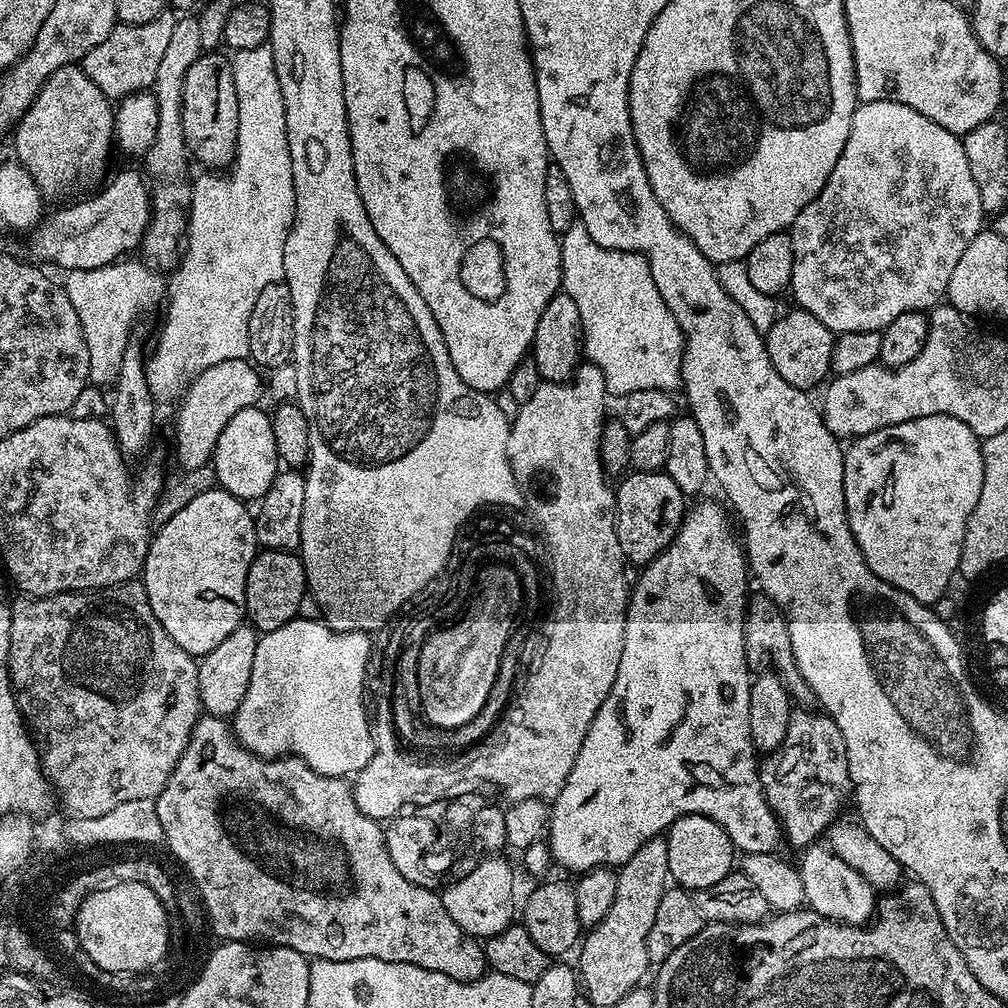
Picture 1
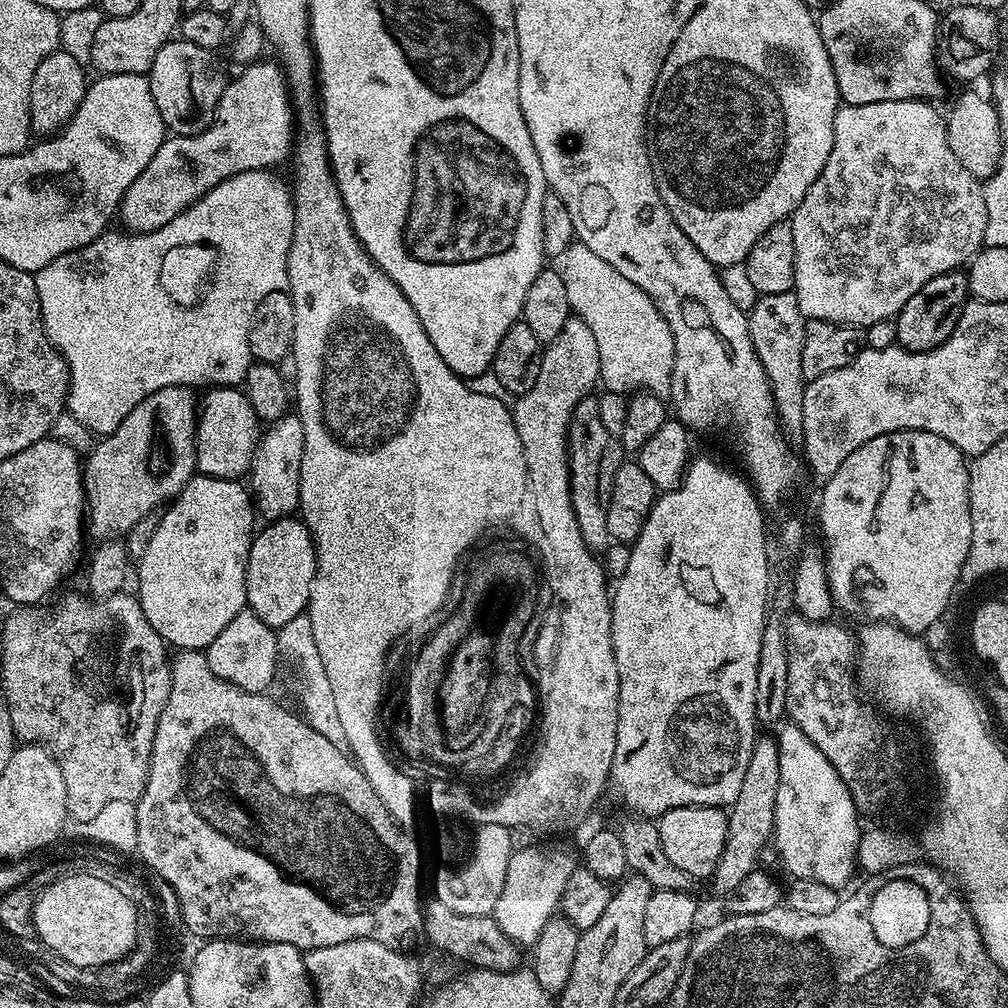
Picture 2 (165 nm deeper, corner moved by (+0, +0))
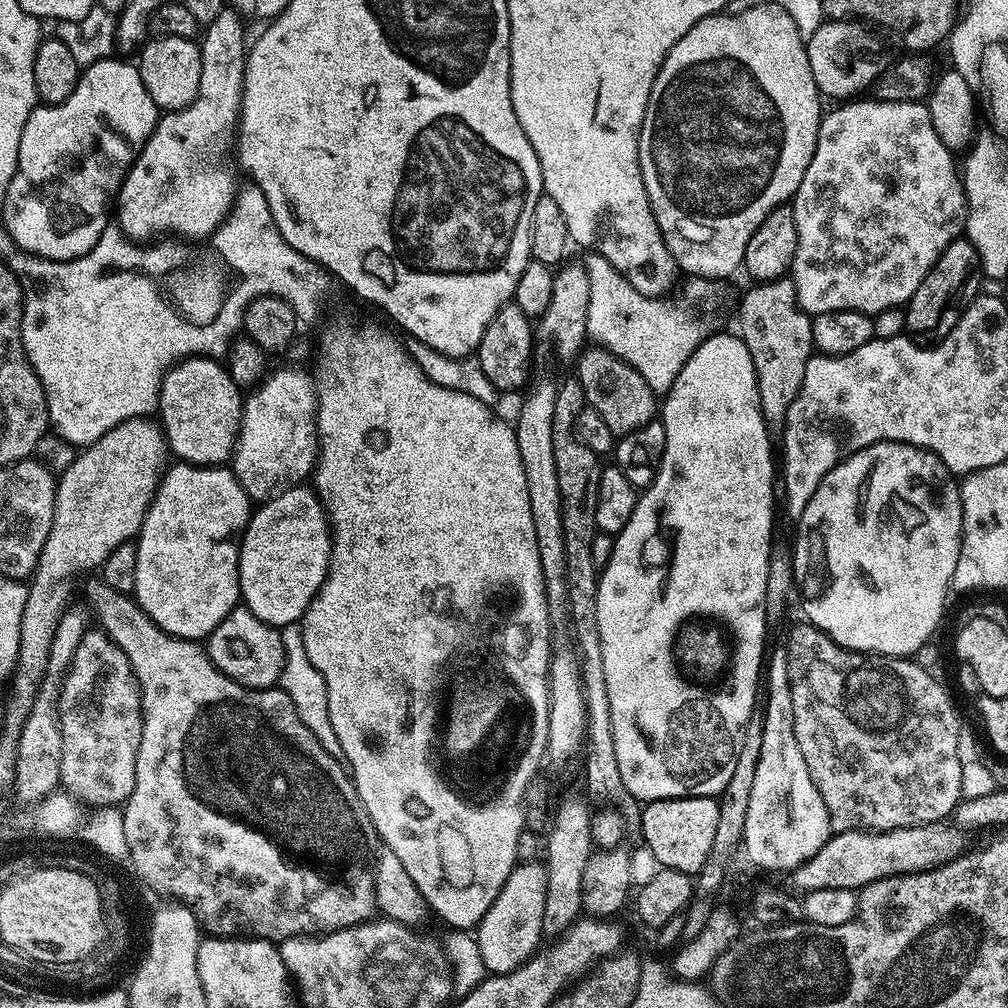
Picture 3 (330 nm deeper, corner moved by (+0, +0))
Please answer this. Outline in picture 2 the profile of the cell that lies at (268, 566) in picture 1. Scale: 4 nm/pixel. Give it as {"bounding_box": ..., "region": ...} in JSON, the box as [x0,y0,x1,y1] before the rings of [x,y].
{"bounding_box":[246,515,316,629],"region":[[[295,515],[284,516],[263,525],[265,528],[252,537],[248,565],[246,566],[247,607],[262,622],[274,629],[286,626],[290,618],[307,609],[310,586],[316,573],[316,543],[303,520]]]}

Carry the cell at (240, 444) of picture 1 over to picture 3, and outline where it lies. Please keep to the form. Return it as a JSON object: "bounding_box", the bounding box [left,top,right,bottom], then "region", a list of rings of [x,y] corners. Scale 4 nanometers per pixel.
{"bounding_box":[158,356,244,465],"region":[[[194,356],[172,365],[165,372],[164,380],[160,383],[158,403],[158,423],[171,455],[173,452],[176,458],[190,464],[223,465],[236,451],[236,438],[240,434],[240,420],[244,417],[244,402],[242,388],[234,382],[231,374],[219,359]]]}

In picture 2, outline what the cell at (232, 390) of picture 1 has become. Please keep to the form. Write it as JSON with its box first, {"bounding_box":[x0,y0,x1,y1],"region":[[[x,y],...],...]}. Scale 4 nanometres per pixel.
{"bounding_box":[82,384,198,538],"region":[[[179,384],[154,390],[110,435],[103,437],[87,453],[82,464],[84,474],[84,499],[86,501],[86,528],[96,538],[116,538],[127,534],[146,514],[157,511],[175,498],[185,486],[197,475],[196,466],[196,417],[198,415],[198,396],[191,387]]]}

